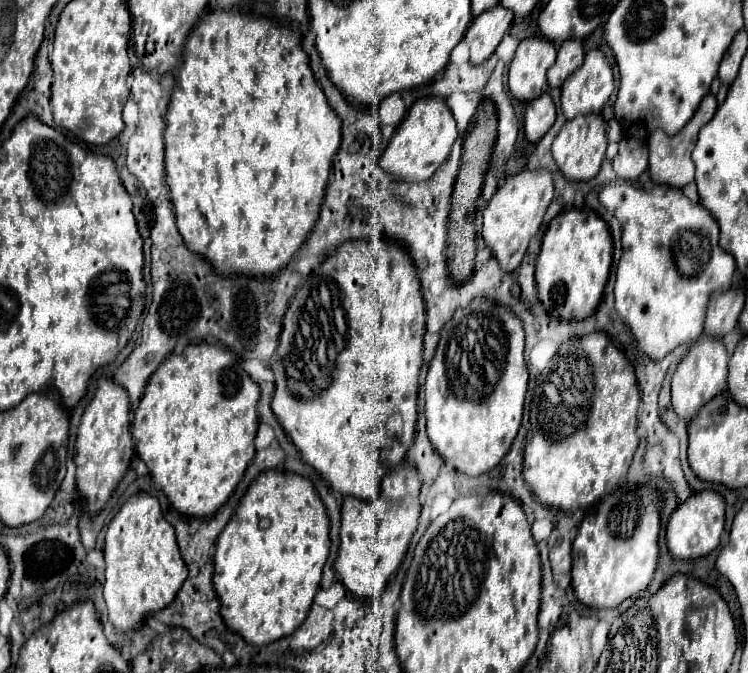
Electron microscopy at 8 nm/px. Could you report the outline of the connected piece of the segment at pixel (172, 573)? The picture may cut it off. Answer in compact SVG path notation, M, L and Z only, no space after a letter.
M143 491L129 497L111 519L103 553L107 563L103 597L109 609L109 621L119 633L139 627L147 613L167 607L187 577L187 565L181 559L175 529L161 515L157 497Z

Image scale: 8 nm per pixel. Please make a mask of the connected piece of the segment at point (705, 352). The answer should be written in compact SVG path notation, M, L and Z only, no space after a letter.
M699 337L687 351L687 355L681 359L677 365L677 371L671 381L671 399L673 399L673 409L677 411L679 417L685 421L691 421L695 417L695 411L699 411L711 397L721 393L727 385L727 349L719 337Z

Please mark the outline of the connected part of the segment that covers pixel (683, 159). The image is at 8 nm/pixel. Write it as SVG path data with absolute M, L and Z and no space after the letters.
M705 97L701 101L701 105L697 107L695 115L691 117L691 121L673 137L669 137L667 133L661 133L661 129L655 129L649 137L647 137L647 143L649 143L649 173L651 173L651 179L653 183L665 183L665 185L671 185L671 187L685 187L687 183L693 181L693 175L695 175L695 167L691 165L691 149L695 147L695 141L697 141L697 135L699 135L699 129L715 115L715 109L717 109L717 101L715 97Z

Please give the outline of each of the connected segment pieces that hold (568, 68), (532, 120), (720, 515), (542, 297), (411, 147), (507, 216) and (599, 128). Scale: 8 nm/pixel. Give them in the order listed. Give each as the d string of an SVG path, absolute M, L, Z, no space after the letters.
M569 39L569 41L565 41L559 47L559 51L557 51L555 65L551 65L551 69L547 71L547 83L549 83L549 87L561 87L563 81L575 69L579 69L579 65L583 63L583 57L585 57L585 51L583 51L581 39Z
M543 93L541 97L529 101L525 105L525 115L523 115L523 129L525 129L525 137L531 143L537 143L539 137L543 137L543 133L547 133L547 129L553 125L555 121L555 105L549 93Z
M715 491L693 493L685 503L681 503L667 523L667 547L677 559L697 559L709 555L719 547L725 527L725 501Z
M589 207L561 211L545 231L535 265L539 301L547 307L549 313L563 319L579 321L589 317L595 311L597 303L601 301L611 261L613 261L611 233L607 223L597 215L597 211Z
M423 97L413 103L395 135L391 137L389 147L385 149L379 165L383 171L403 181L425 181L429 179L439 165L449 157L451 145L457 139L457 123L451 109L439 97Z
M523 169L505 179L483 209L483 239L493 251L503 271L515 271L527 251L529 241L539 231L541 219L553 199L553 175L547 169Z
M575 117L553 139L553 159L569 181L589 181L597 175L607 149L607 125L601 117Z

